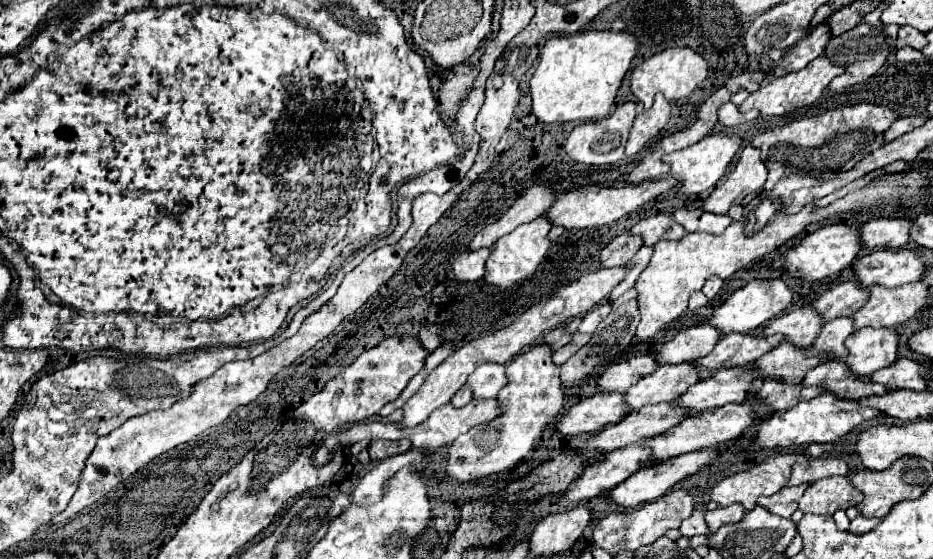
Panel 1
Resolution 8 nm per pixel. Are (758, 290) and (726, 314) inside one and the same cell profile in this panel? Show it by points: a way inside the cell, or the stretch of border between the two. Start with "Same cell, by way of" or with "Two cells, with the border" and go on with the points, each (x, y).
Same cell, by way of (740, 314)

